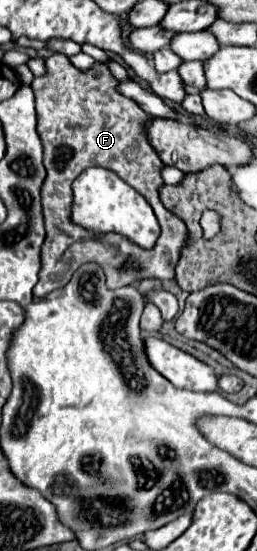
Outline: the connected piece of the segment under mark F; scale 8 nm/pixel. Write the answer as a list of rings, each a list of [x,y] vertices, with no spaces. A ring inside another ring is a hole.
[[[56,53],[46,59],[46,69],[46,75],[32,83],[38,111],[38,133],[44,143],[44,165],[48,171],[42,185],[46,241],[42,245],[42,269],[34,295],[42,299],[46,293],[64,287],[72,273],[84,263],[98,263],[104,269],[108,289],[120,289],[134,283],[134,279],[144,277],[174,279],[180,251],[188,245],[188,231],[184,221],[168,211],[158,195],[158,189],[164,185],[160,175],[164,163],[146,137],[146,123],[150,123],[152,117],[116,89],[118,81],[104,63],[94,63],[88,71],[80,71],[66,55]],[[94,165],[118,173],[118,177],[138,189],[150,203],[162,227],[162,235],[154,249],[146,251],[128,243],[128,255],[122,255],[118,253],[124,243],[120,237],[114,237],[112,241],[108,237],[94,237],[94,233],[86,233],[86,229],[78,229],[78,225],[70,221],[70,185],[86,167]]]

